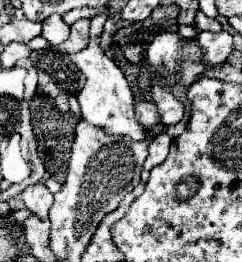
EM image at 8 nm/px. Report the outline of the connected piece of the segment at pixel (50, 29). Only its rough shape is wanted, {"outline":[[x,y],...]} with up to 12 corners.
{"outline":[[61,16],[43,20],[43,34],[51,46],[67,40],[69,26]]}

